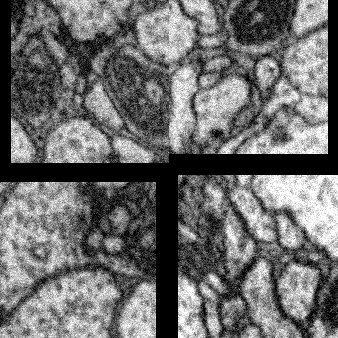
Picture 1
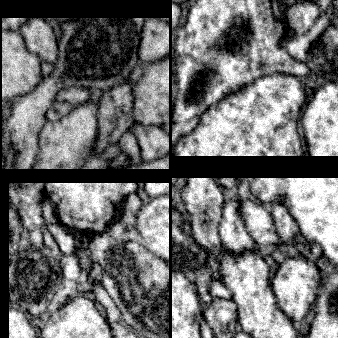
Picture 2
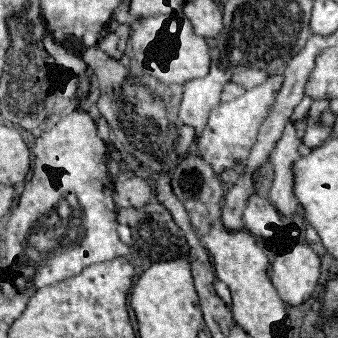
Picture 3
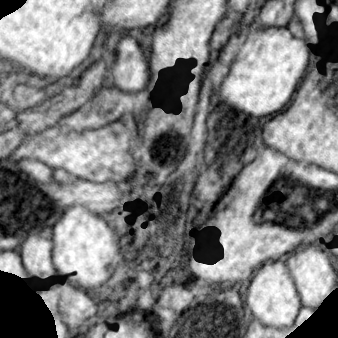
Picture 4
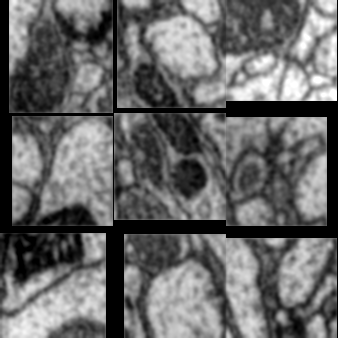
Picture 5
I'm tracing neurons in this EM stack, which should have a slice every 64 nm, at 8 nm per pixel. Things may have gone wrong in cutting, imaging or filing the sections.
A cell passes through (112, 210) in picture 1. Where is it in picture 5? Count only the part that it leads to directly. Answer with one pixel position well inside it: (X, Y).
(123, 168)

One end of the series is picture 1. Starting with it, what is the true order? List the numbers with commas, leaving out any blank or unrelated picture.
1, 2, 3, 4, 5

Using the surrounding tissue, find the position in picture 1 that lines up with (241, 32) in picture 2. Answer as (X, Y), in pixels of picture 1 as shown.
(57, 227)

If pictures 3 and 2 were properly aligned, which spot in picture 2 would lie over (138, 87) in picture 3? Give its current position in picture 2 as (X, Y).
(146, 270)

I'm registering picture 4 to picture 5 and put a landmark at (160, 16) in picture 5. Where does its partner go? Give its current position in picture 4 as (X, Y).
(78, 280)

